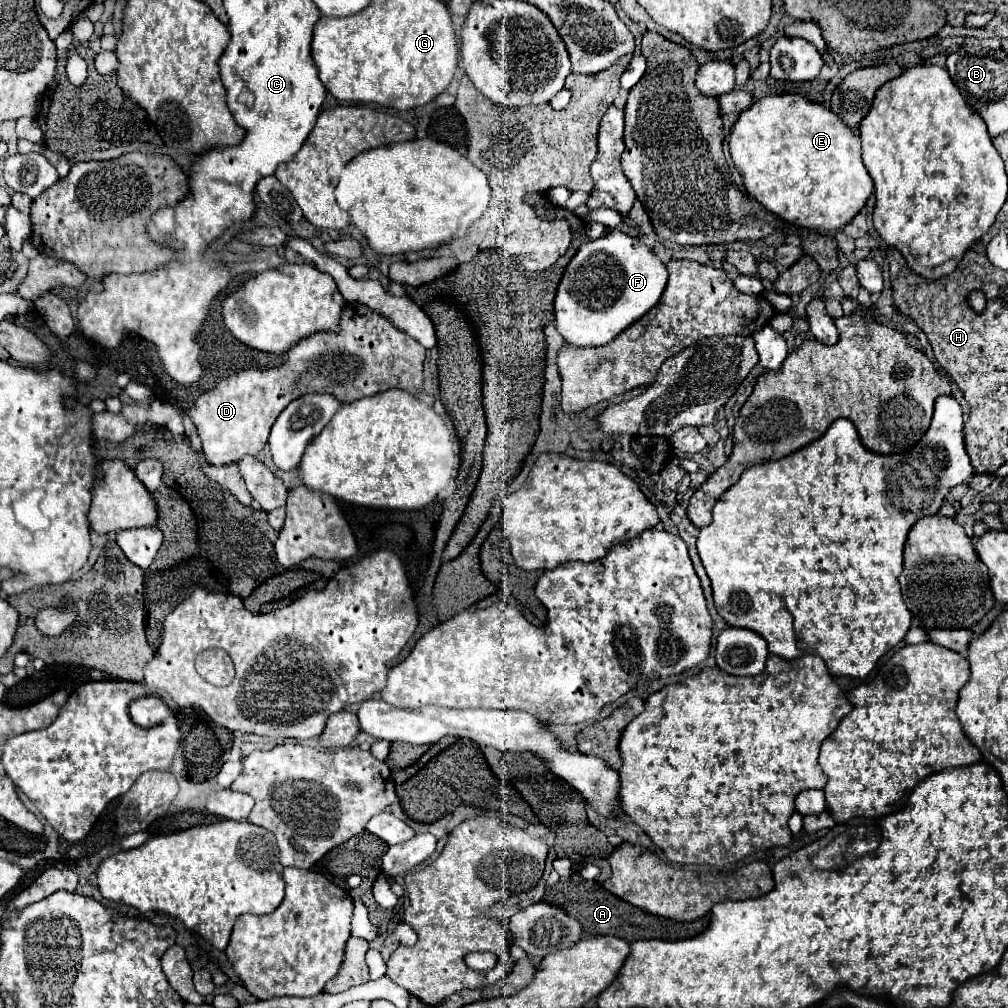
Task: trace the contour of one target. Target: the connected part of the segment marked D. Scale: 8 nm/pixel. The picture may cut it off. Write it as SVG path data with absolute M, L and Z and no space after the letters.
M347 303L343 307L339 331L313 333L313 335L305 337L303 341L297 341L295 345L291 345L285 355L287 355L285 363L281 363L277 367L239 371L239 373L219 381L213 389L201 393L195 399L195 403L187 415L197 427L197 435L203 445L203 455L211 465L221 467L221 465L237 463L245 455L257 455L267 445L271 425L275 423L279 413L291 401L299 399L299 395L303 397L307 393L329 393L341 403L353 403L355 399L375 395L389 387L405 389L411 395L417 395L423 389L425 349L415 339L411 339L407 333L397 329L387 317L383 317L381 313L369 309L367 305L361 305L361 303Z

